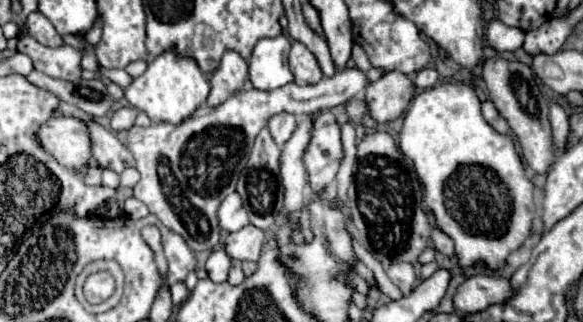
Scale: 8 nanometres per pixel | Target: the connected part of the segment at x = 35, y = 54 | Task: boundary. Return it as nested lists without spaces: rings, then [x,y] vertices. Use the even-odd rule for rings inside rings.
[[[29,35],[21,37],[21,53],[33,59],[37,71],[63,79],[63,81],[77,81],[81,77],[81,51],[75,51],[71,45],[63,45],[57,49],[39,45]]]

